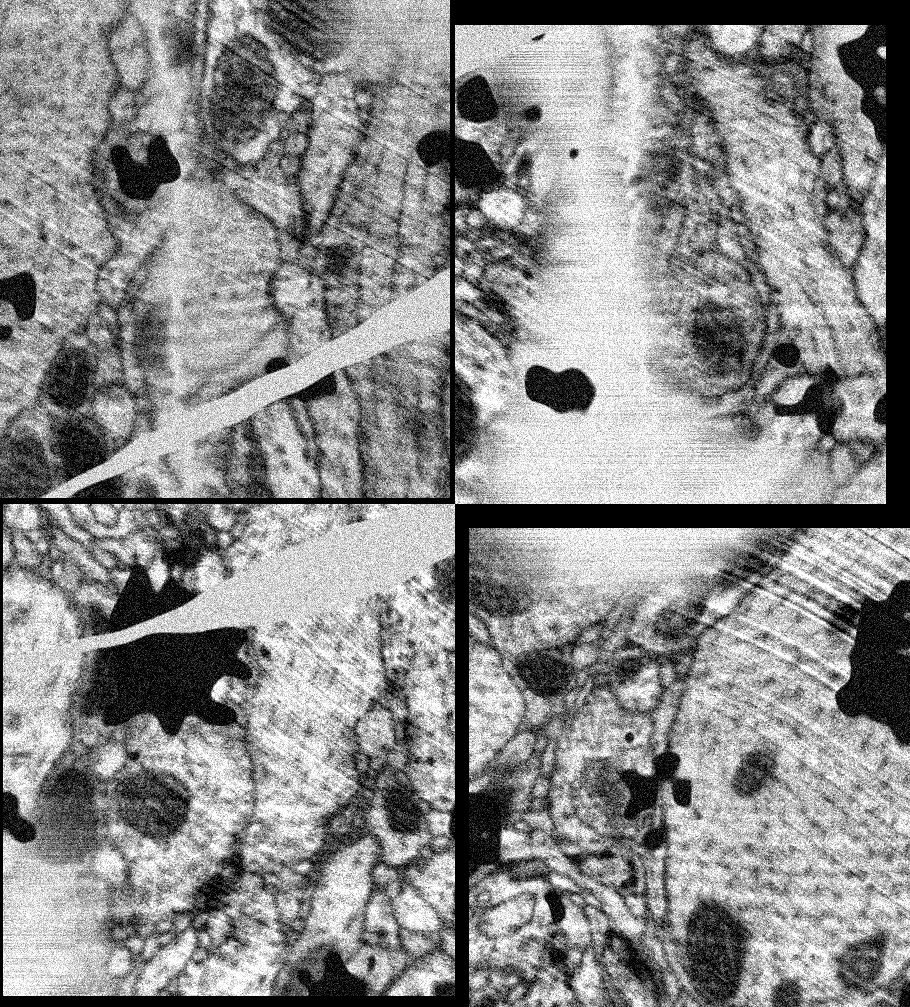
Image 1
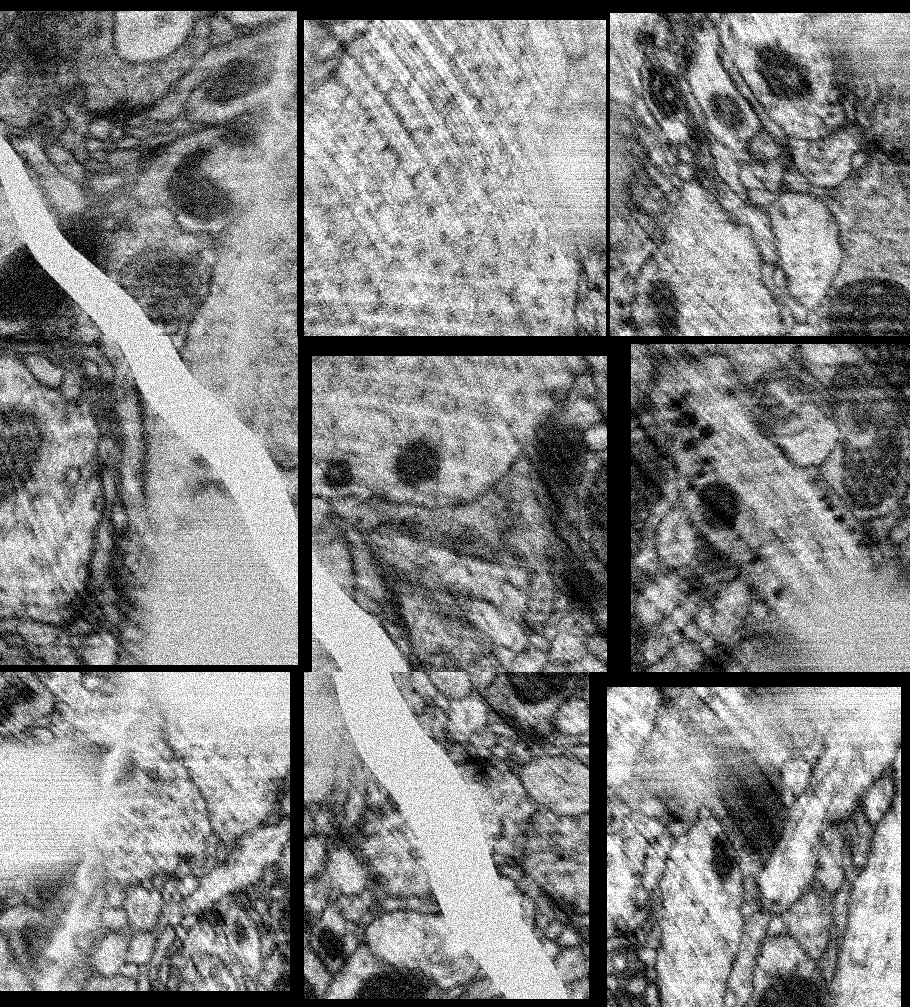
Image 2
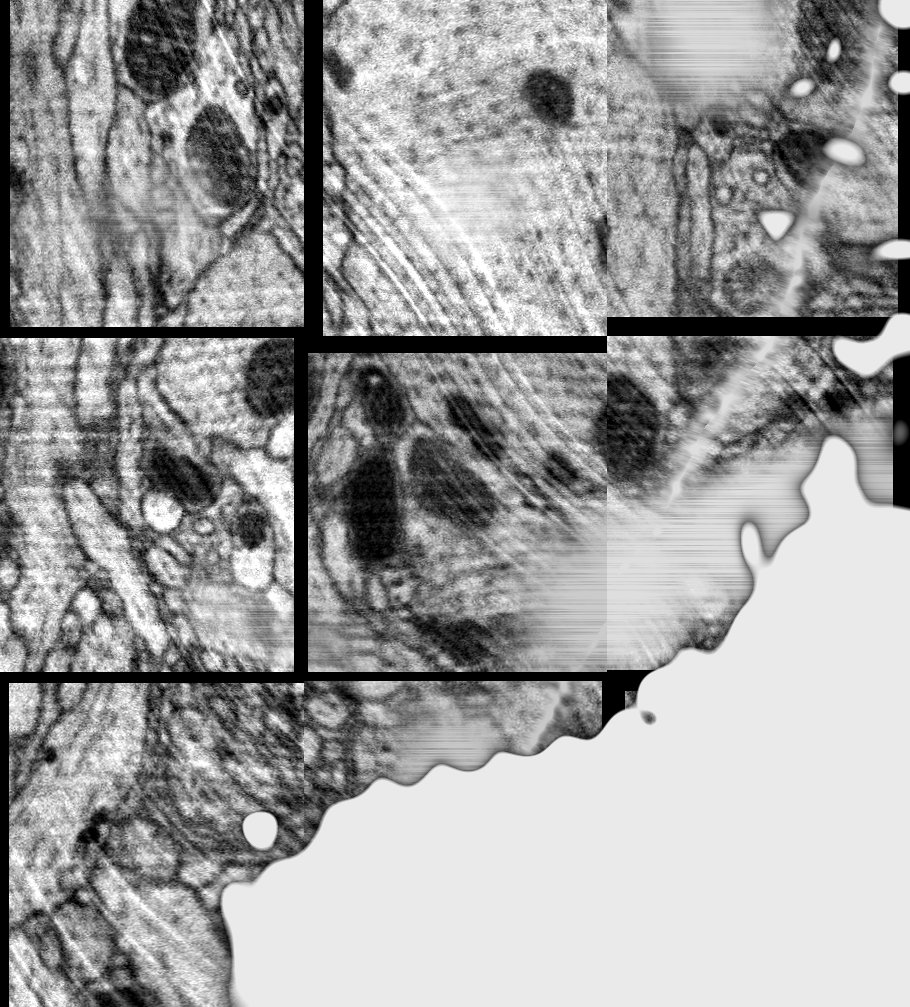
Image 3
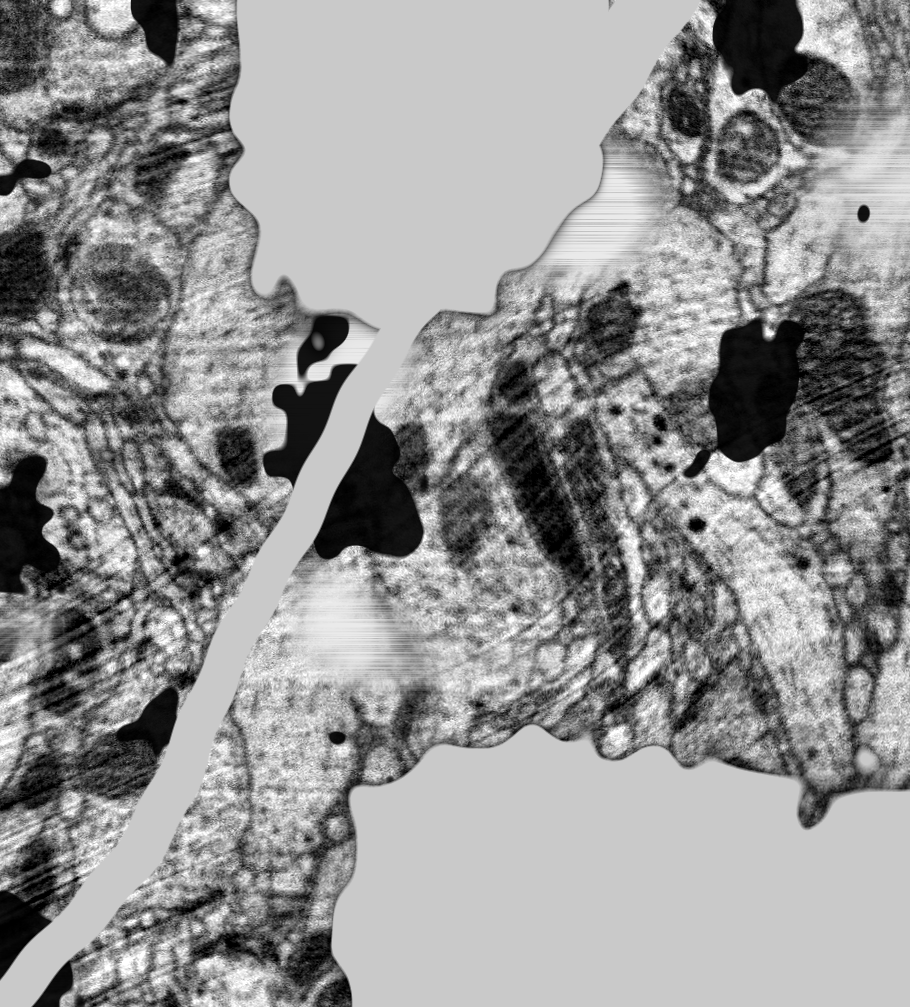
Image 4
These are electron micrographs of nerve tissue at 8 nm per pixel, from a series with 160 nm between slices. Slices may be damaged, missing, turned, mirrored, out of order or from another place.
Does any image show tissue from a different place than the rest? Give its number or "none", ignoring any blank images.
none

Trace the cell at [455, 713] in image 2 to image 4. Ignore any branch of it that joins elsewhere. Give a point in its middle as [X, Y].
[548, 714]

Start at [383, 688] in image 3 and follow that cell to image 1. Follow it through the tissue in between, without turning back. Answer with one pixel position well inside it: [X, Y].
[500, 205]

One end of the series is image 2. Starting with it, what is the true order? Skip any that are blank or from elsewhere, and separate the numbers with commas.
2, 4, 1, 3

